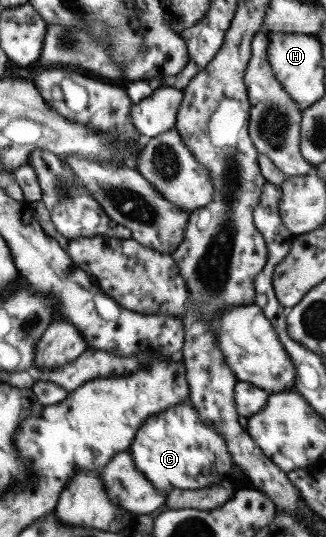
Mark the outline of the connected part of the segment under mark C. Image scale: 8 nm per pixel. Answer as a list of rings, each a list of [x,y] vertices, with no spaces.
[[[185,399],[160,413],[147,417],[136,430],[129,446],[134,467],[158,490],[202,489],[229,477],[230,456],[223,437],[203,424],[199,413]]]

